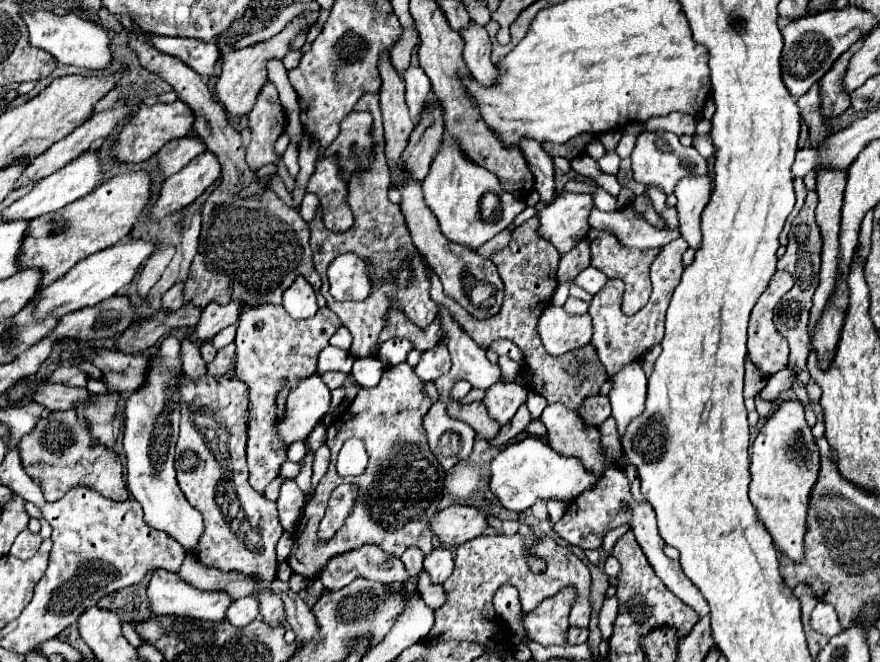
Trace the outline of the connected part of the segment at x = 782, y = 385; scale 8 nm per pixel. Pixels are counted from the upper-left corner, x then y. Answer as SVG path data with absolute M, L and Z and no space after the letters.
M790 369L779 371L772 375L772 378L768 380L766 386L762 389L759 395L762 399L770 401L775 400L781 394L791 389L794 377L795 373Z

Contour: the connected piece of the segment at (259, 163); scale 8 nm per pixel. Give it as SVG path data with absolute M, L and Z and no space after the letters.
M268 83L258 95L254 109L248 113L250 129L252 129L252 143L246 149L246 163L252 171L272 163L280 163L280 155L274 151L276 139L286 129L286 115L278 101L276 85Z

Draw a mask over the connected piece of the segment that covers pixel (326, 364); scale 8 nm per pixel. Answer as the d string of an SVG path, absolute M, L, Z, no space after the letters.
M326 347L320 355L318 355L318 373L326 373L326 371L344 371L350 373L352 363L354 363L354 355L346 353L346 351L338 351L336 347Z

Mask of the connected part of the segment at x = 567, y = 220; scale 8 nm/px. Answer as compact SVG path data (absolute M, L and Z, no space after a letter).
M590 193L560 195L540 213L540 235L566 253L586 237L592 209L594 197Z

